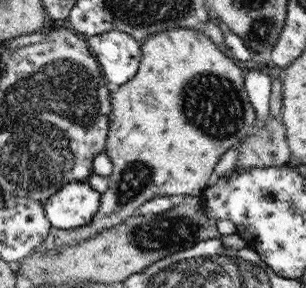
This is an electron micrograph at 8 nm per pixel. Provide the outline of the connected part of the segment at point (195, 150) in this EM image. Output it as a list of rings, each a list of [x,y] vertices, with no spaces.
[[[191,28],[157,32],[141,42],[141,52],[138,74],[129,83],[122,84],[113,95],[115,116],[111,120],[106,152],[112,161],[112,174],[109,188],[103,192],[98,214],[90,224],[75,230],[52,227],[39,250],[60,250],[98,236],[99,232],[119,226],[137,214],[142,204],[155,197],[173,194],[203,197],[205,188],[214,180],[214,169],[221,156],[251,133],[255,110],[243,86],[245,73],[205,33]]]

